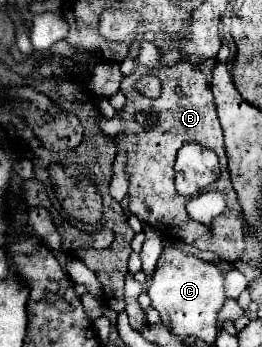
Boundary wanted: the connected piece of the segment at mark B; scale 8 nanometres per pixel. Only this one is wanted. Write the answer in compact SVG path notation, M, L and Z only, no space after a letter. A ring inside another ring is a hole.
M180 62L176 66L158 66L158 68L150 68L150 72L142 72L142 76L156 76L160 78L162 82L162 92L158 98L148 98L144 96L142 92L134 90L134 78L132 74L126 76L122 80L122 86L120 90L126 94L128 102L126 106L120 110L120 116L126 120L126 128L122 134L116 136L116 142L118 142L118 148L126 148L126 154L128 154L128 166L126 166L126 172L128 172L128 180L130 180L130 188L128 188L128 194L130 194L130 212L134 216L140 218L140 222L156 228L162 232L162 236L166 238L172 238L172 240L182 240L198 250L212 250L216 252L222 260L226 262L236 262L242 252L244 252L244 220L242 220L242 214L240 214L240 204L238 204L238 198L236 198L236 192L232 188L232 182L230 182L230 176L228 176L228 158L226 158L226 150L224 150L224 136L222 136L222 128L220 128L220 122L218 122L218 116L216 116L216 104L214 104L214 96L210 92L210 84L206 80L206 76L196 70L194 66L190 66L188 62ZM138 112L144 112L150 120L154 120L156 124L152 124L150 128L146 128L146 124L138 124L136 122L136 114ZM184 142L200 142L202 146L208 146L212 148L216 154L218 154L218 160L220 160L220 178L216 184L210 186L210 190L222 190L226 192L226 212L220 214L216 220L212 220L210 224L202 224L202 222L194 222L188 212L186 212L186 196L180 196L176 186L174 186L174 160L176 160L177 152L180 146L184 145Z

